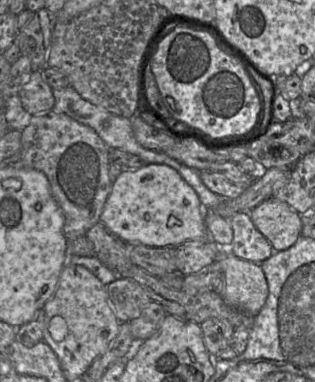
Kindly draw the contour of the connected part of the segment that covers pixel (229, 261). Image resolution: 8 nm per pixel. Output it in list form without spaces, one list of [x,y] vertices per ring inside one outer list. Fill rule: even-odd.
[[[228,248],[219,249],[217,260],[225,277],[221,294],[230,307],[251,316],[256,316],[268,297],[268,284],[261,264],[241,259]]]

